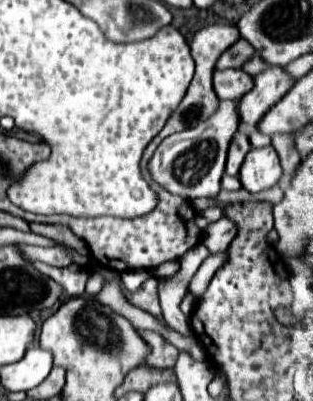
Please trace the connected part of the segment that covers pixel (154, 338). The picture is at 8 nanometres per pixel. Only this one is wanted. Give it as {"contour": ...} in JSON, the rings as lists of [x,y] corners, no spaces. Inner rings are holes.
{"contour":[[[139,332],[139,334],[151,346],[151,354],[147,356],[145,366],[153,366],[153,368],[173,368],[175,366],[175,358],[179,354],[175,346],[163,340],[157,332]]]}

